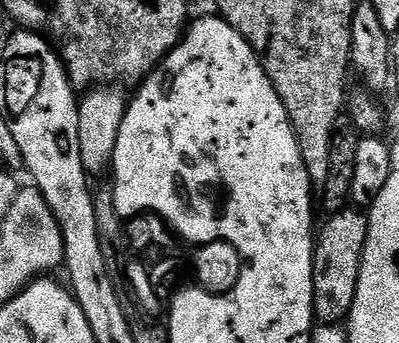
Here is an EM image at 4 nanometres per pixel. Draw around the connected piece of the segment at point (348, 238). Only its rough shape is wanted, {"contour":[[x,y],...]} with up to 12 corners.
{"contour":[[347,207],[314,246],[314,315],[349,318],[370,223]]}

